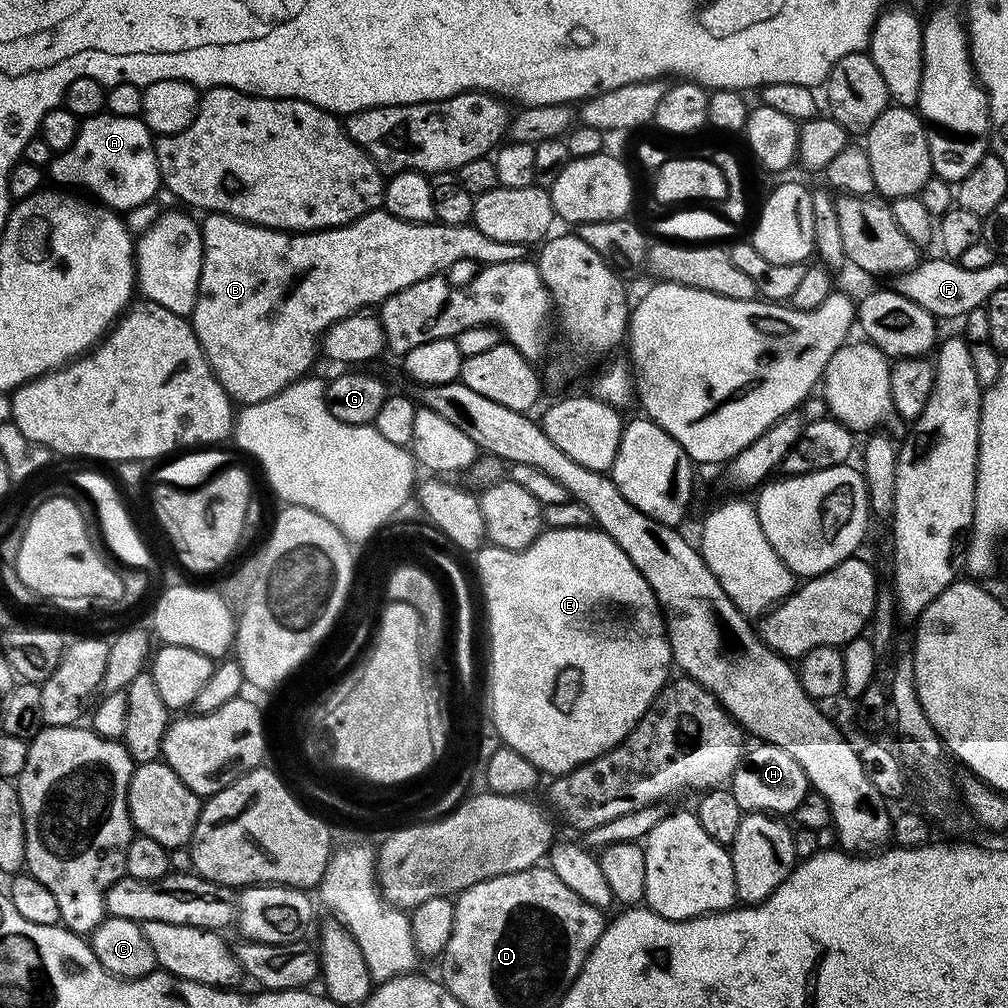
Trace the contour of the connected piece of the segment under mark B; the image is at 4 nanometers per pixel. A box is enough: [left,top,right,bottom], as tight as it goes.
[190,210,526,406]

